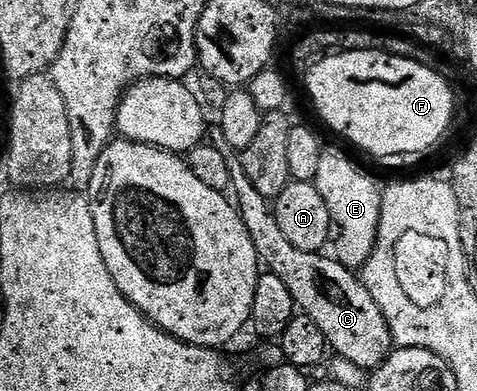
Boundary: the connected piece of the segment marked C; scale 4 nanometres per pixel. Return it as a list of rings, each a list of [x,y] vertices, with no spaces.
[[[225,144],[219,149],[226,158],[228,184],[234,190],[237,211],[243,218],[247,233],[254,242],[255,252],[260,256],[265,269],[282,280],[299,311],[310,317],[322,330],[327,345],[335,355],[347,358],[365,370],[376,368],[389,354],[391,336],[385,316],[366,290],[363,281],[335,257],[328,258],[320,252],[298,250],[292,245],[282,234],[269,199],[260,194],[248,180],[239,153]]]

